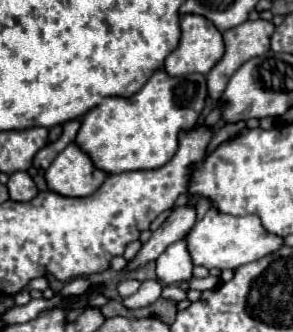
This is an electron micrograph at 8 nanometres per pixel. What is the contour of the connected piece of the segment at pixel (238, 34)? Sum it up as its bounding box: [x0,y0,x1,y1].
[207,21,273,99]

